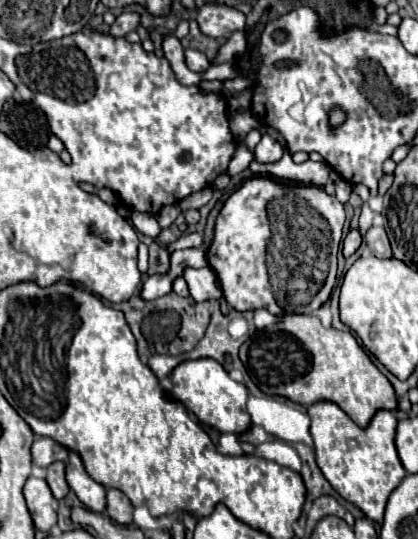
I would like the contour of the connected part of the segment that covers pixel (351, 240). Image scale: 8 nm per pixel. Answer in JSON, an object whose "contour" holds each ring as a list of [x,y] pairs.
{"contour":[[[350,230],[350,232],[348,232],[348,236],[346,236],[346,238],[344,238],[344,242],[342,242],[342,254],[344,254],[344,258],[352,256],[352,254],[358,250],[360,242],[362,242],[360,232],[358,232],[358,230]]]}

